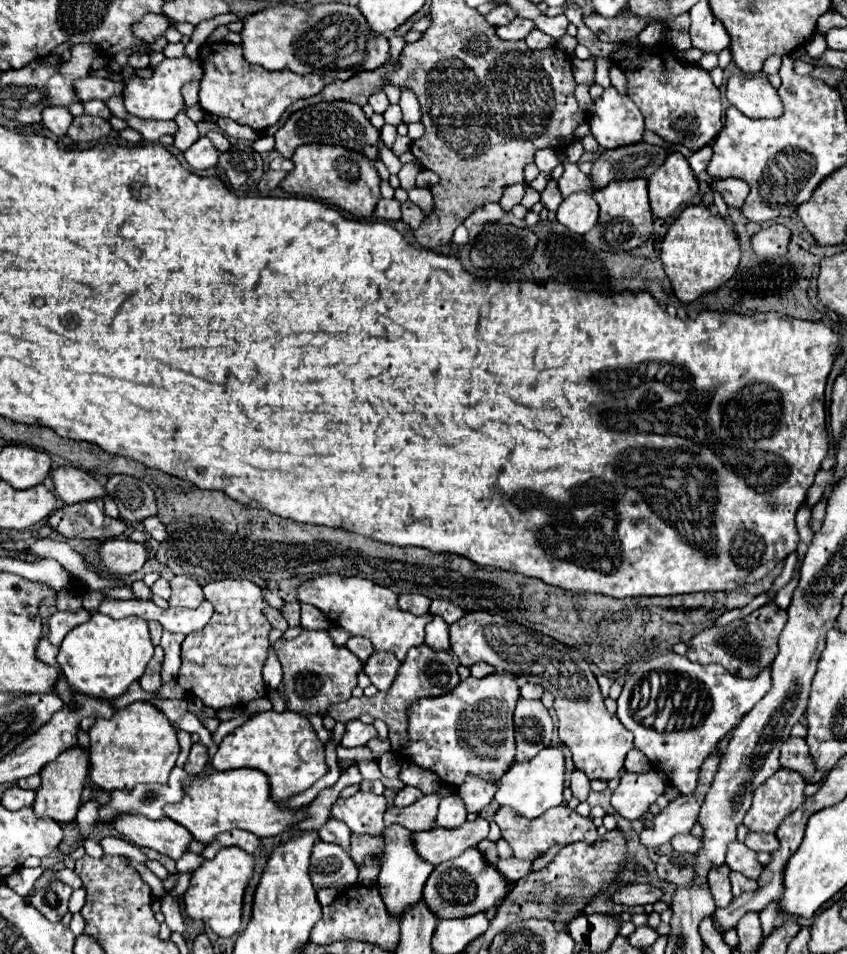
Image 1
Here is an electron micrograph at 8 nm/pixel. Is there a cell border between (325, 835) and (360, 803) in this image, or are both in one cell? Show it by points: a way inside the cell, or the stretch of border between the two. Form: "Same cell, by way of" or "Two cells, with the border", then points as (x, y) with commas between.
Two cells, with the border (331, 816), (335, 817), (336, 819), (339, 819), (340, 821), (343, 821), (346, 825), (348, 825), (350, 831), (352, 831), (353, 834)

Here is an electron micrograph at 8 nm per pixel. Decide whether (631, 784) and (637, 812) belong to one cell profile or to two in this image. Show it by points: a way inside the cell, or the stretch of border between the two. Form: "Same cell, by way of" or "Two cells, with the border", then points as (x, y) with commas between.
Same cell, by way of (634, 798)

